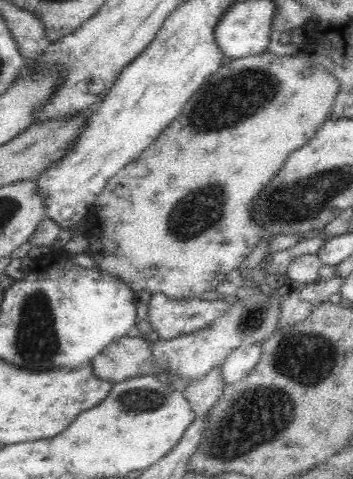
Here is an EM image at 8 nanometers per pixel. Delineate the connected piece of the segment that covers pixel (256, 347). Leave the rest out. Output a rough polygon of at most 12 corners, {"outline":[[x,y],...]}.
{"outline":[[260,344],[233,349],[219,366],[229,385],[249,375]]}

